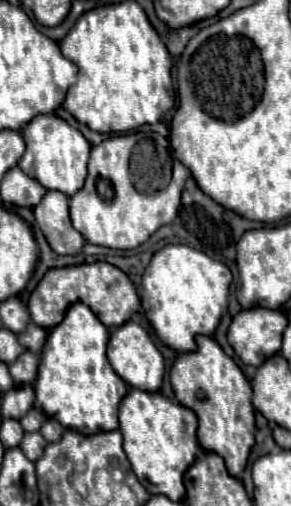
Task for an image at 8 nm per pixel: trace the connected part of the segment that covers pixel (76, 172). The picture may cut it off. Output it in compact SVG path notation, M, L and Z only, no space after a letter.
M50 114L50 116L36 116L24 130L22 138L26 140L26 152L20 160L22 172L34 176L46 190L58 190L66 196L74 196L86 180L86 164L90 156L90 142L68 122Z

